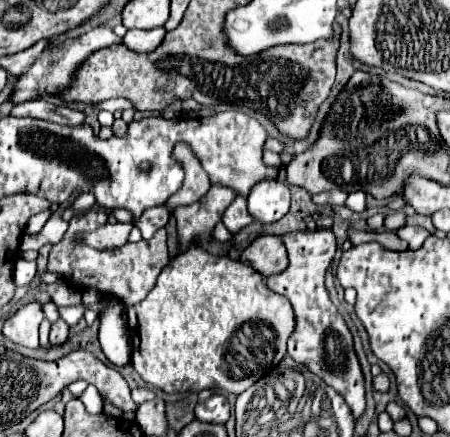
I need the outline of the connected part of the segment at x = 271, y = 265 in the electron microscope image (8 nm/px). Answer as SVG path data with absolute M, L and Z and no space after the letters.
M258 236L242 252L240 260L252 264L262 276L280 274L288 268L288 252L280 236Z

